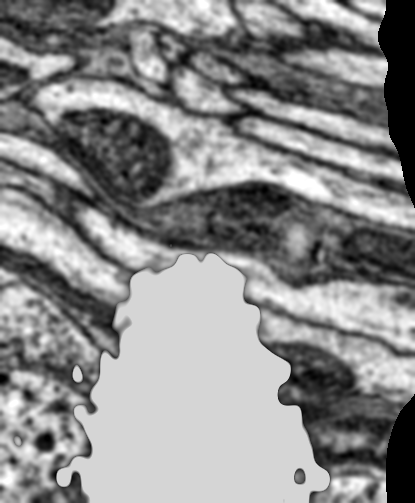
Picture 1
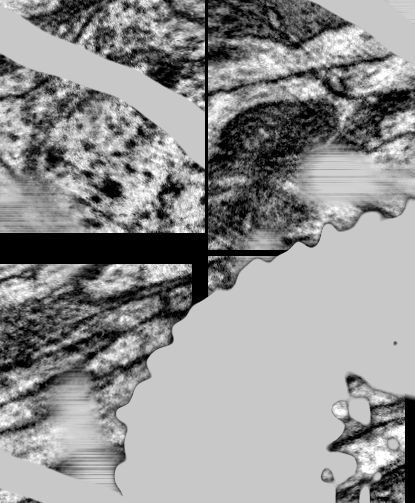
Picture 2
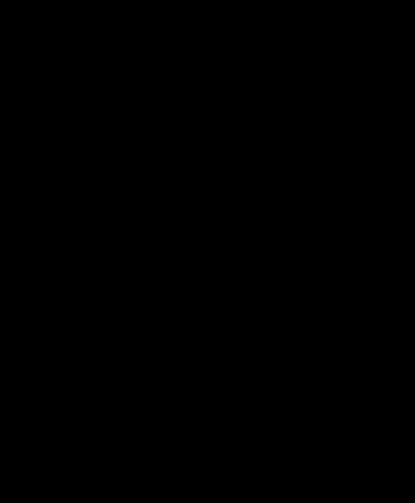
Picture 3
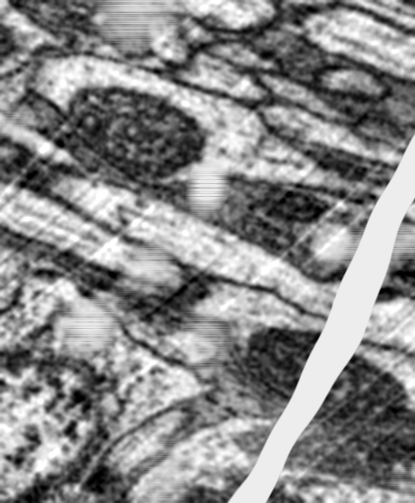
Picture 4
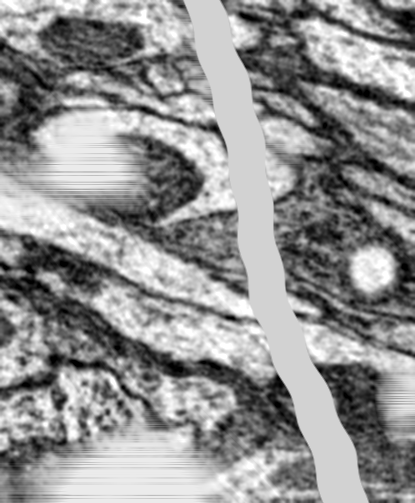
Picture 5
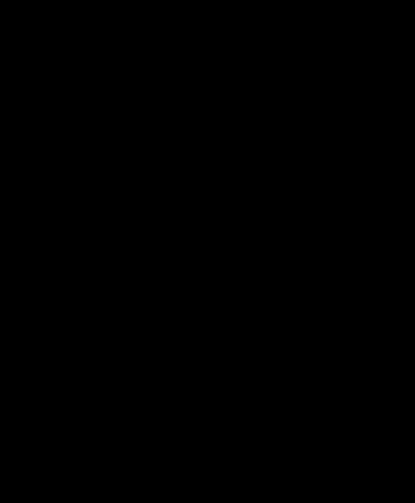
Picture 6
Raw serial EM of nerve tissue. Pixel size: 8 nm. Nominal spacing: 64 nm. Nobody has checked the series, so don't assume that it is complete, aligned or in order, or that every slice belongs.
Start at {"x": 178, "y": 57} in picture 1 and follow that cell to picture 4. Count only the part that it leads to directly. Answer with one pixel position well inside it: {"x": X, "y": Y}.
{"x": 194, "y": 32}

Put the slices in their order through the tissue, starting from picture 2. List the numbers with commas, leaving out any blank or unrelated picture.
2, 1, 4, 5

